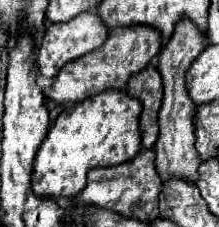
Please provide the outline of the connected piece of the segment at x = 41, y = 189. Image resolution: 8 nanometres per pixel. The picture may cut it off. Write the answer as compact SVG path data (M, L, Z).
M105 90L83 102L67 106L49 128L33 172L33 192L47 198L77 196L87 184L87 172L99 166L117 166L141 150L141 102L125 90Z

